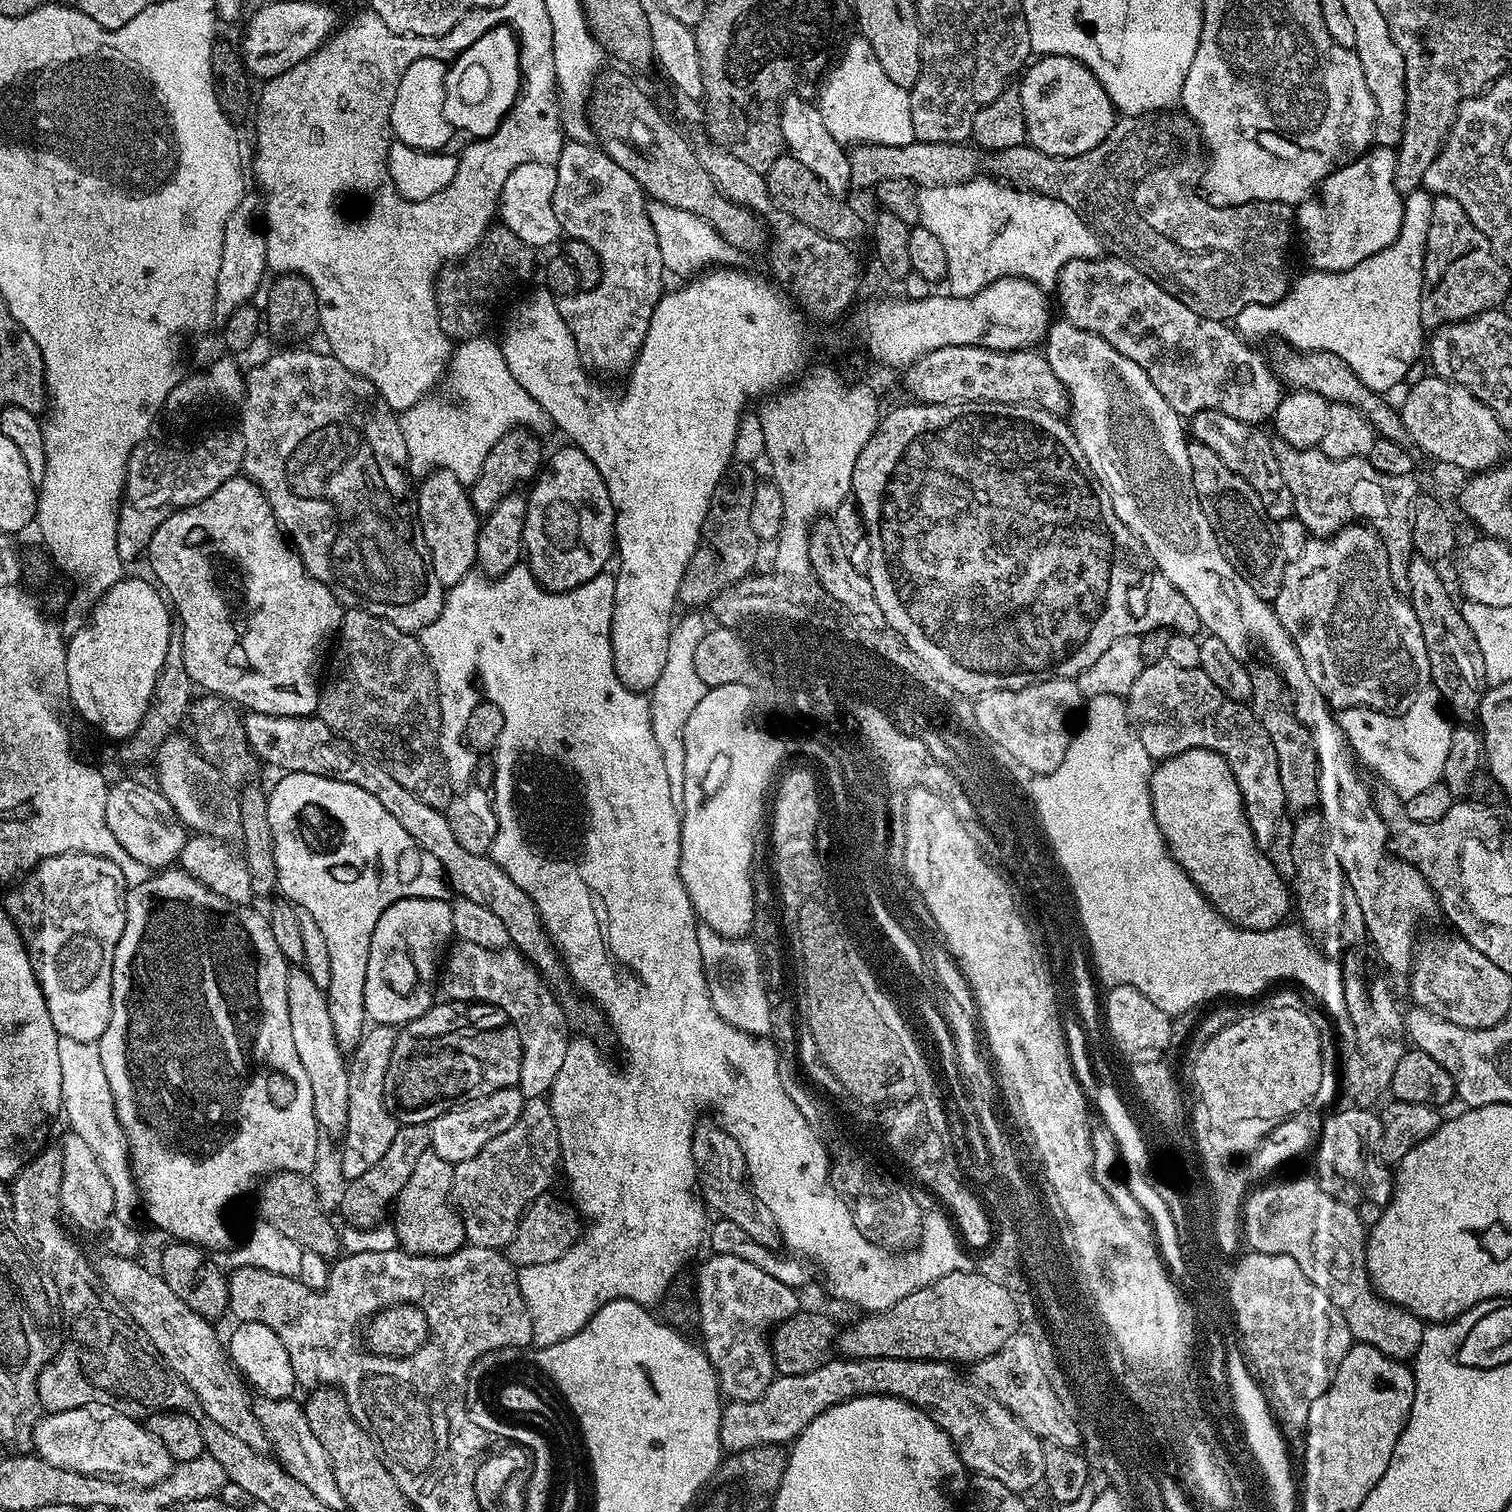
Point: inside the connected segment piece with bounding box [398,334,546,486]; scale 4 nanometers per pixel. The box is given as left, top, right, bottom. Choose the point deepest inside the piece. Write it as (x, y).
(454, 427)

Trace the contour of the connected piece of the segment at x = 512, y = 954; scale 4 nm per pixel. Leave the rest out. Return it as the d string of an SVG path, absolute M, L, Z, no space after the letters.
M464 944L464 952L447 953L438 984L448 1000L483 1002L501 1008L518 1030L522 1042L522 1070L519 1089L523 1096L547 1097L558 1069L570 1047L570 1025L561 1001L544 985L545 977L528 957L515 950L483 948Z

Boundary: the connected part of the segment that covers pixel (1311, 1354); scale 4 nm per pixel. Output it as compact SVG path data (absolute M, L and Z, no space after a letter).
M1251 1250L1243 1255L1244 1264L1235 1279L1234 1328L1276 1423L1289 1441L1299 1441L1308 1426L1310 1406L1326 1394L1342 1358L1352 1349L1350 1326L1346 1326L1338 1306L1302 1274L1294 1258Z

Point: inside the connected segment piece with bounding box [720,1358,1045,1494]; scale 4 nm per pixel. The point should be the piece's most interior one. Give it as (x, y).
(991, 1441)

